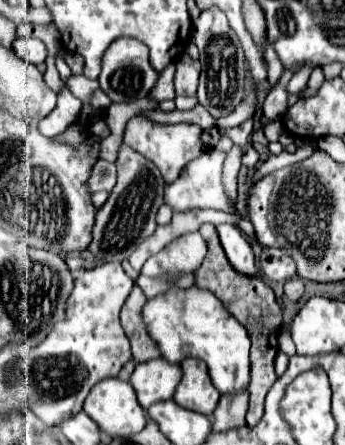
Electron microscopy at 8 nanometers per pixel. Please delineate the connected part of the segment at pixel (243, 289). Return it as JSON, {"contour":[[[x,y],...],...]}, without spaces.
{"contour":[[[201,225],[199,233],[203,235],[203,239],[207,241],[207,255],[203,265],[195,271],[195,285],[201,289],[211,291],[213,295],[217,295],[217,299],[223,303],[223,307],[235,315],[239,319],[239,323],[249,331],[251,337],[251,383],[249,383],[249,411],[247,411],[247,425],[255,427],[261,417],[263,417],[263,405],[265,405],[265,397],[271,389],[271,385],[277,381],[275,369],[273,369],[273,359],[277,355],[277,333],[281,329],[281,307],[275,301],[273,291],[257,277],[249,279],[245,275],[237,275],[237,271],[233,271],[229,267],[229,261],[225,259],[225,253],[221,251],[221,243],[219,243],[219,235],[215,225]]]}

